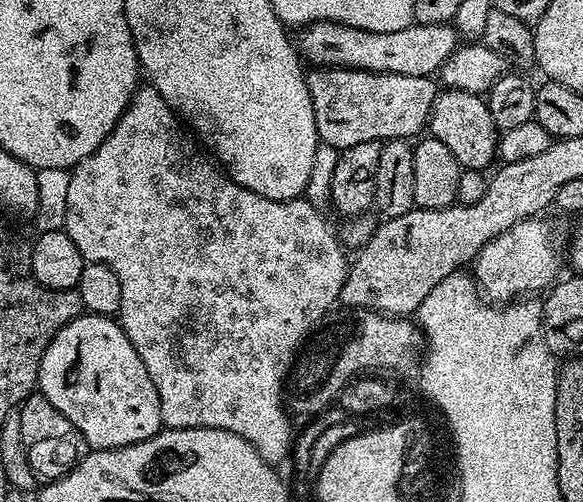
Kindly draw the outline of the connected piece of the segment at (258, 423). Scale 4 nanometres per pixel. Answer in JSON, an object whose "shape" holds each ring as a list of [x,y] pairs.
{"shape":[[[139,86],[132,101],[124,109],[120,121],[116,121],[112,133],[103,141],[100,149],[96,149],[96,153],[80,161],[70,171],[68,209],[64,229],[68,237],[76,241],[76,249],[80,249],[87,263],[108,265],[112,273],[120,277],[120,309],[117,318],[122,324],[122,331],[128,337],[128,341],[132,341],[132,349],[140,353],[140,361],[144,361],[144,369],[148,369],[148,377],[152,377],[152,385],[156,385],[163,424],[167,428],[207,427],[236,433],[236,437],[244,437],[248,440],[260,453],[260,457],[264,457],[266,463],[278,465],[278,462],[290,451],[289,417],[291,416],[284,406],[284,384],[295,366],[296,356],[311,338],[312,332],[331,314],[330,306],[334,302],[337,304],[342,298],[342,286],[348,270],[348,255],[346,259],[347,252],[335,228],[333,231],[326,224],[326,219],[322,216],[323,212],[309,199],[299,197],[276,201],[268,197],[260,197],[260,193],[252,193],[252,189],[244,189],[231,179],[225,170],[220,169],[217,162],[211,161],[201,150],[198,152],[186,140],[187,132],[184,127],[182,132],[181,126],[183,127],[183,124],[179,116],[174,114],[168,101],[164,101],[164,97],[160,97],[160,93],[156,93],[154,87]]]}

